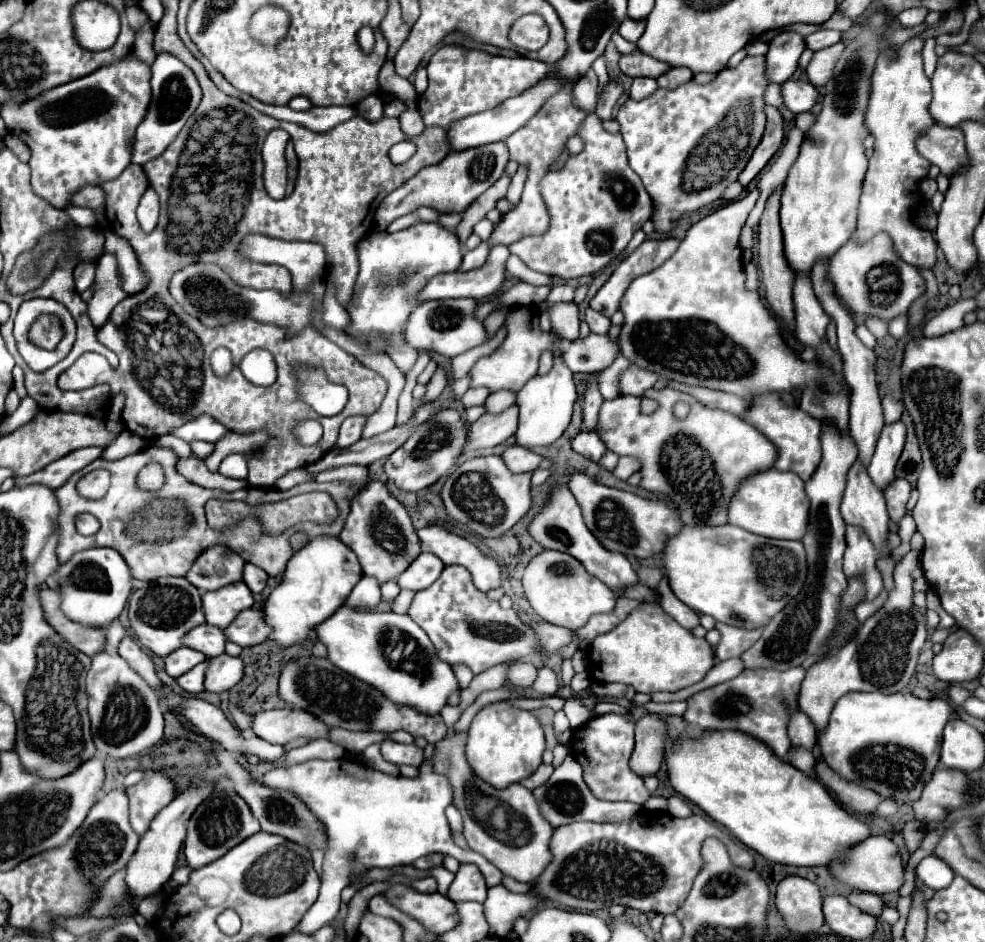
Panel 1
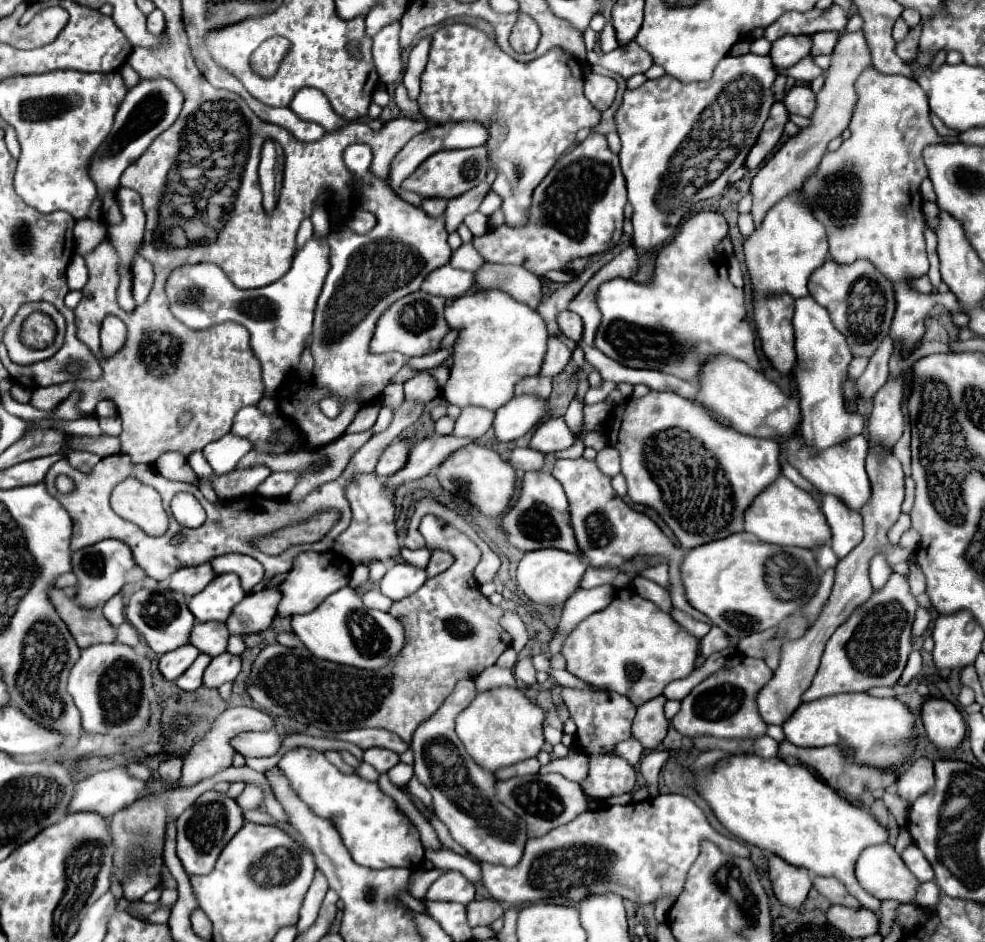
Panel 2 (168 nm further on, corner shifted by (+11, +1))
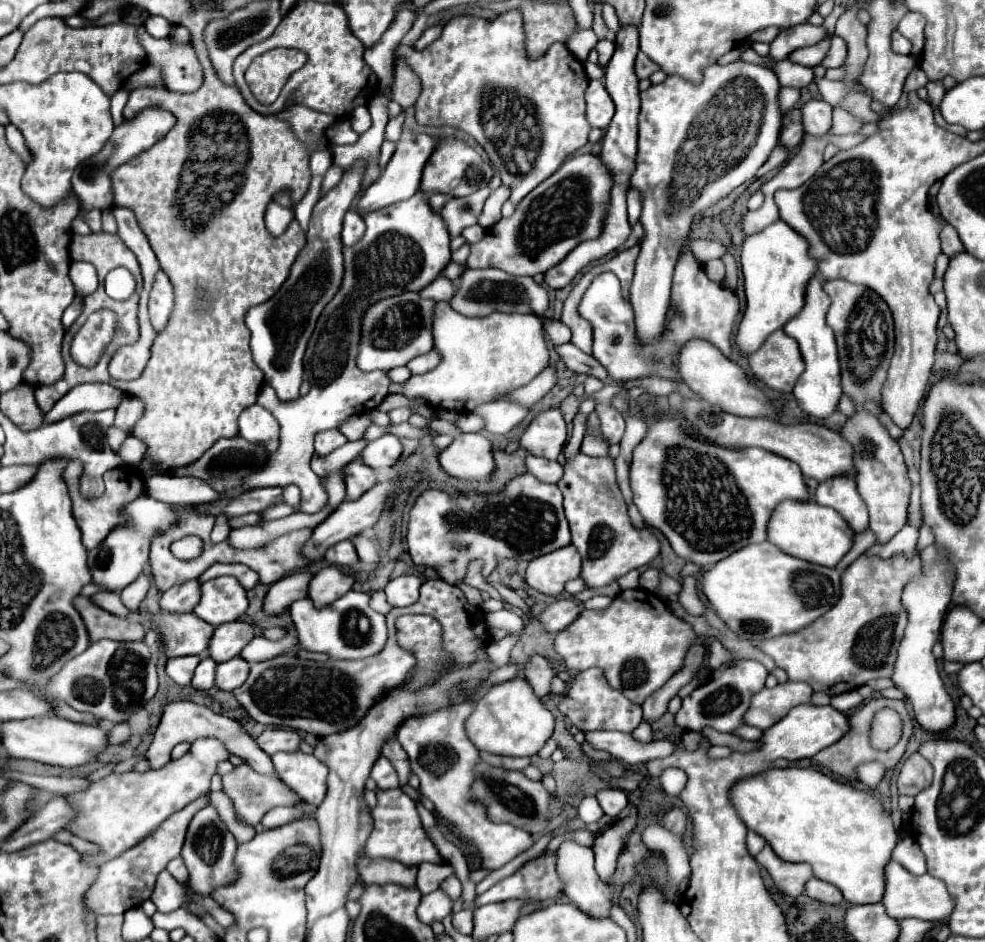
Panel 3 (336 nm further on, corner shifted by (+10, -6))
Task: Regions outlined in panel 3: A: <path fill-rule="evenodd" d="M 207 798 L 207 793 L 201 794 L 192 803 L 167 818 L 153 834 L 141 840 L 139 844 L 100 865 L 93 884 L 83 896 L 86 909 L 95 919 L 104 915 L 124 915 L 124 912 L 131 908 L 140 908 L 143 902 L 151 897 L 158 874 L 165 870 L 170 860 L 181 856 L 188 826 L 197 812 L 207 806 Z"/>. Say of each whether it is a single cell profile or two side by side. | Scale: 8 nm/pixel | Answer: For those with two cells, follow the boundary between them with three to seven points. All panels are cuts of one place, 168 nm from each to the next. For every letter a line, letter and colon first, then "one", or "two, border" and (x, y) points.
A: one

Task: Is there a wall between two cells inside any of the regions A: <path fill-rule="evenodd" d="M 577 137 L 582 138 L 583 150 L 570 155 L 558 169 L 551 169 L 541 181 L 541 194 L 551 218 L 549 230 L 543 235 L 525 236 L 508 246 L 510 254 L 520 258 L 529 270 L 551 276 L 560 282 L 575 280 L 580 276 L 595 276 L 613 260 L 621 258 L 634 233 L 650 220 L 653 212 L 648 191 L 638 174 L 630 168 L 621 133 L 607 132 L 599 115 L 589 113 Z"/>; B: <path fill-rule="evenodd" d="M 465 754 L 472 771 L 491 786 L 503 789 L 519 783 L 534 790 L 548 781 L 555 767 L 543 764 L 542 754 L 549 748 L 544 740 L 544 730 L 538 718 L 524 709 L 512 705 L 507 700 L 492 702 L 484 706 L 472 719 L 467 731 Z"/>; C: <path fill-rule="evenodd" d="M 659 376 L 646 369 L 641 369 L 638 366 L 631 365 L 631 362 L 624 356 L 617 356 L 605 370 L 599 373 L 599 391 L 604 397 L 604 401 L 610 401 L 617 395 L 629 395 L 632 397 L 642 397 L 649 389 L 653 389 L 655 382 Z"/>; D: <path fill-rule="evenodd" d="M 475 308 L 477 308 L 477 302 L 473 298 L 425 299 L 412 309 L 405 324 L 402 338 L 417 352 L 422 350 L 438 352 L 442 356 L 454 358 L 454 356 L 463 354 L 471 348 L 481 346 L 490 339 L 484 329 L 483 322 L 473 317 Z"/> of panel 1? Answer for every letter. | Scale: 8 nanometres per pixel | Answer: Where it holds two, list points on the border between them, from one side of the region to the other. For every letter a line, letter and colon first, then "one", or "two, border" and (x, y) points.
A: one
B: two, border (542, 764), (528, 777), (524, 777), (518, 782)
C: two, border (631, 365), (619, 378), (622, 393)
D: one

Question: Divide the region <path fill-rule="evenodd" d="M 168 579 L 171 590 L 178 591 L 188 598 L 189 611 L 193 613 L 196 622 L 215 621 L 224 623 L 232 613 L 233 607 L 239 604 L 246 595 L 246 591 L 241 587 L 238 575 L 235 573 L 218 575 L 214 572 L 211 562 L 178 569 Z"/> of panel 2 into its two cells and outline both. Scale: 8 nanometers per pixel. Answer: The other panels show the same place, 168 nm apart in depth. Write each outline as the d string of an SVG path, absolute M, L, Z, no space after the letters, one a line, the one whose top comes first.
M204 562L202 565L174 571L168 578L169 587L173 591L186 595L186 598L190 598L201 593L202 589L205 589L209 582L216 580L217 576L218 574L214 572L211 562Z
M225 573L209 582L201 593L188 598L188 607L196 622L224 623L233 607L239 604L245 595L246 591L242 589L238 575Z

